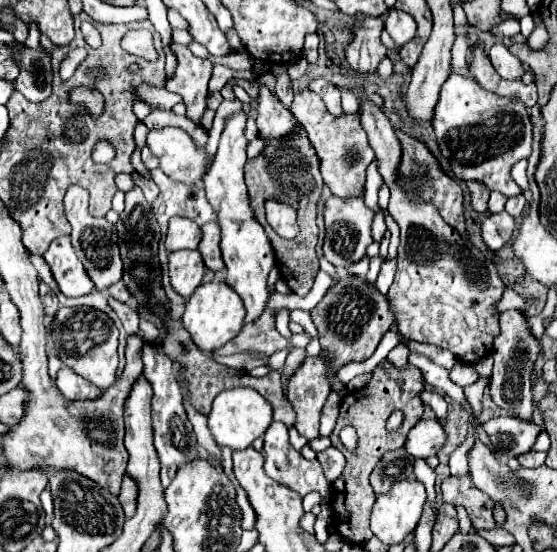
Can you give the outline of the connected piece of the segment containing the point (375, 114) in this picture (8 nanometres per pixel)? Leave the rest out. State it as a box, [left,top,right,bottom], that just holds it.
[360,98,504,364]

